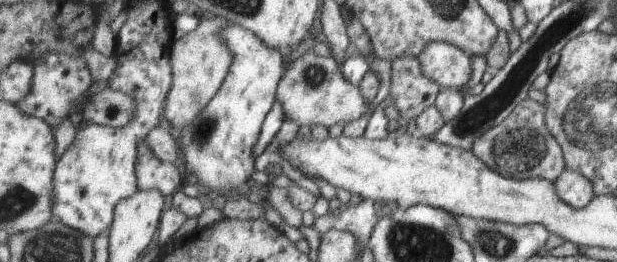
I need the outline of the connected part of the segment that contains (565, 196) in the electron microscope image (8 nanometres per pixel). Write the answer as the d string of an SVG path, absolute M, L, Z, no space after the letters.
M564 169L563 174L553 182L560 201L572 208L584 208L597 196L594 187L576 170Z

